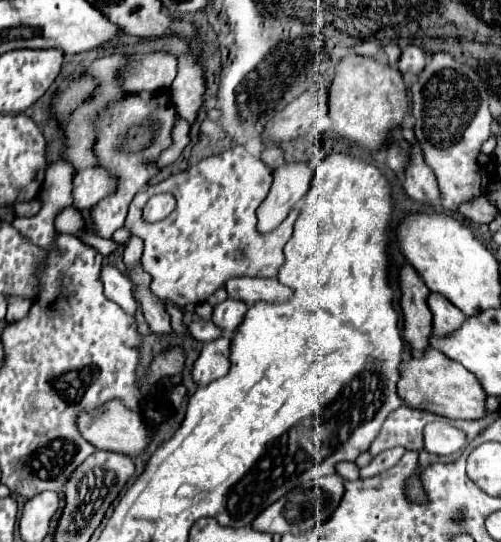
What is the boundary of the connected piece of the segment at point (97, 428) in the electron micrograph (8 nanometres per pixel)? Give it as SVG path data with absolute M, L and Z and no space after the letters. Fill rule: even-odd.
M120 398L108 400L106 404L90 410L90 412L80 412L76 416L76 426L80 434L96 448L100 450L110 450L110 452L122 452L122 454L140 454L148 444L150 436L144 426L144 420L138 412L128 408Z

